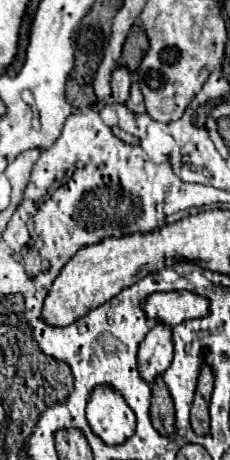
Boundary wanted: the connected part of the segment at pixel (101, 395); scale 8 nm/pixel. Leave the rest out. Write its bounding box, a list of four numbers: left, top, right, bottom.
[86,384,136,444]

